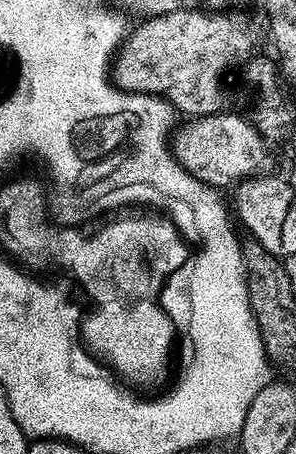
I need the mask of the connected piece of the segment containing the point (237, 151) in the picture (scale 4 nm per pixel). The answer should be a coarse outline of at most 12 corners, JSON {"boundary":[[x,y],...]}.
{"boundary":[[231,110],[197,116],[174,155],[217,190],[256,178],[269,145]]}

